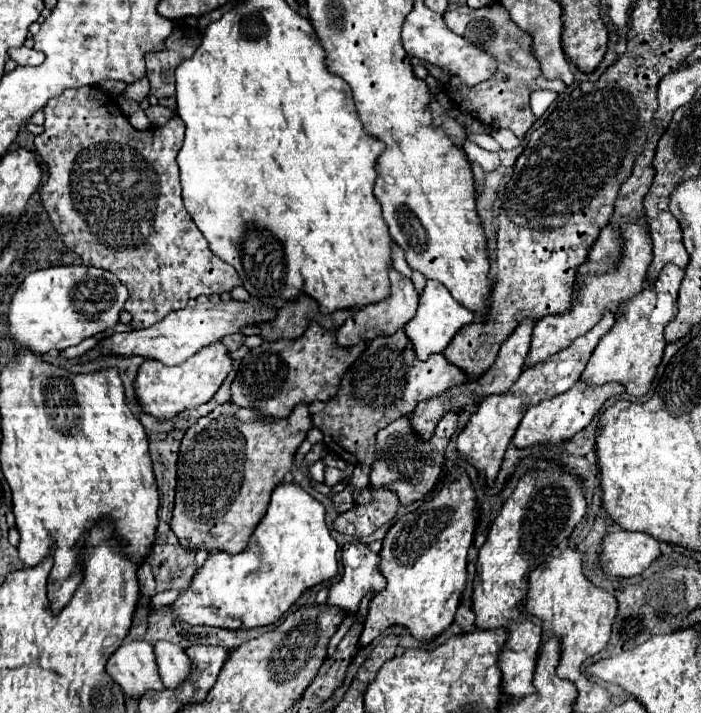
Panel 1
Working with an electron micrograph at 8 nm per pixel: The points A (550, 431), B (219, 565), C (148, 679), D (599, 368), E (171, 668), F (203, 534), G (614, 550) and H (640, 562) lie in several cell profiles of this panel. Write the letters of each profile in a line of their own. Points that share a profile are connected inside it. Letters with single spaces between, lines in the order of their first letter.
A
B
C
D
E
F
G H

